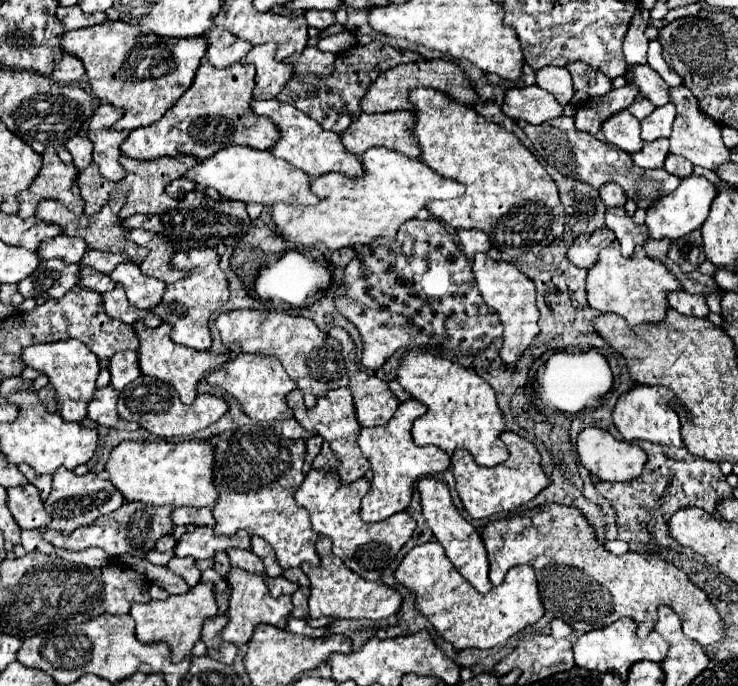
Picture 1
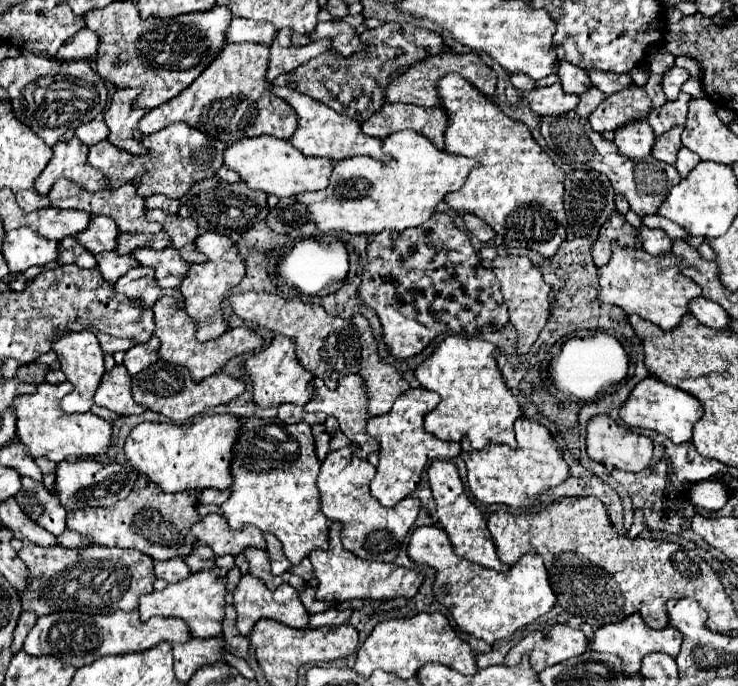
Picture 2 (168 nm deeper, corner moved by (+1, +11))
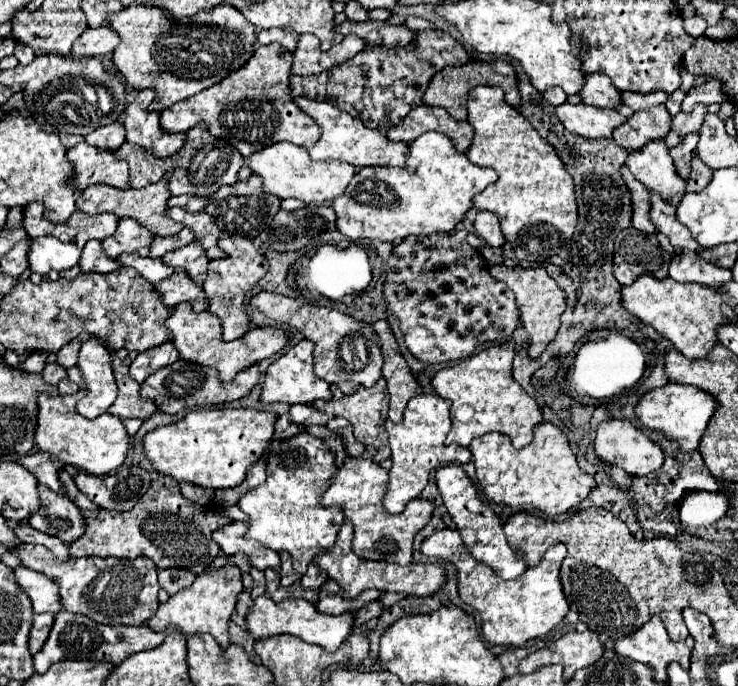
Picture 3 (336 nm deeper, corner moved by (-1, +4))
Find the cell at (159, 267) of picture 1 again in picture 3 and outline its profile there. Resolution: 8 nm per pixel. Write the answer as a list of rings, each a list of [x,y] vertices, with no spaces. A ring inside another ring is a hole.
[[[171,208],[169,216],[175,222],[183,222],[187,228],[191,228],[195,232],[197,240],[205,246],[209,260],[225,256],[223,250],[217,244],[219,242],[219,228],[217,228],[211,214],[207,214],[207,212],[189,212],[185,208]]]

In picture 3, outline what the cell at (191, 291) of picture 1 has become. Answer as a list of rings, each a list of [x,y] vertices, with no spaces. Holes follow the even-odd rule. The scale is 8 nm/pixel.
[[[225,236],[219,240],[219,244],[225,250],[225,258],[209,262],[209,272],[207,272],[207,280],[203,282],[203,288],[209,298],[209,310],[217,314],[223,322],[223,340],[229,342],[229,340],[237,340],[251,328],[247,316],[247,296],[255,288],[255,284],[269,272],[269,266],[265,254],[249,238]]]

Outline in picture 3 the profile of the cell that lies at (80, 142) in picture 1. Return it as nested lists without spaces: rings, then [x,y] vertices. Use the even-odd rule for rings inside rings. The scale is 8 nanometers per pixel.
[[[113,122],[105,128],[99,128],[95,132],[91,132],[89,136],[85,136],[85,142],[95,146],[95,148],[103,148],[103,150],[117,150],[125,144],[125,128],[119,122]]]

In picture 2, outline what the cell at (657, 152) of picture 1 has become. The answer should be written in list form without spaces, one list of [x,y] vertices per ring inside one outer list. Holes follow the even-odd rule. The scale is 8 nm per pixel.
[[[671,127],[667,133],[663,133],[661,137],[655,139],[655,145],[651,149],[651,157],[663,161],[663,163],[675,163],[675,157],[677,157],[677,151],[681,147],[681,135],[683,127]]]

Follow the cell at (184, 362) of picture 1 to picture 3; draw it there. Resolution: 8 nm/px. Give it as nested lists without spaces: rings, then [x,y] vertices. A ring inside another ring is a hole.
[[[183,302],[173,310],[173,314],[167,320],[167,326],[173,332],[173,344],[179,350],[179,356],[183,360],[217,368],[223,380],[231,380],[243,368],[277,354],[289,342],[289,330],[283,330],[277,326],[275,328],[271,328],[271,326],[251,328],[245,336],[241,336],[233,342],[225,342],[221,338],[221,334],[223,334],[221,320],[213,312],[193,312],[189,302]]]

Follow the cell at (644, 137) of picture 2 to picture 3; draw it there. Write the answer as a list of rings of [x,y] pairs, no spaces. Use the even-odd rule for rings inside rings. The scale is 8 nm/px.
[[[663,140],[649,142],[645,148],[631,152],[627,168],[647,190],[659,194],[665,202],[685,194],[687,180],[677,174],[673,158],[669,156],[669,148]]]

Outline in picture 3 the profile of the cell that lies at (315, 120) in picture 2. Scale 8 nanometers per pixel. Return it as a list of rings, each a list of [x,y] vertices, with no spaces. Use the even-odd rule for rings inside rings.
[[[295,98],[295,104],[303,112],[307,112],[323,130],[321,140],[309,150],[313,160],[331,160],[333,158],[333,160],[355,164],[357,168],[363,168],[363,166],[399,166],[399,168],[405,168],[407,166],[405,164],[407,152],[409,152],[407,142],[391,142],[383,132],[363,126],[363,122],[359,118],[353,118],[351,114],[339,110],[333,104],[309,100],[309,98]]]

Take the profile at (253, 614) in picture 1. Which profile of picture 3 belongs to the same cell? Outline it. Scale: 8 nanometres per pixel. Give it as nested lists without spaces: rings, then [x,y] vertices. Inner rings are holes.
[[[259,596],[255,598],[253,604],[253,612],[249,612],[247,616],[247,626],[249,632],[259,640],[259,638],[269,638],[269,636],[279,636],[279,634],[291,634],[297,636],[309,644],[317,644],[321,648],[325,648],[327,652],[335,652],[341,642],[351,634],[353,630],[353,622],[355,622],[355,614],[353,612],[343,612],[339,616],[329,616],[323,614],[315,608],[315,604],[303,600],[303,598],[287,598],[279,604],[275,604],[269,596]]]

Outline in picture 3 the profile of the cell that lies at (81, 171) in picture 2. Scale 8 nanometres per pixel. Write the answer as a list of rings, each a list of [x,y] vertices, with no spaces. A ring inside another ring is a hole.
[[[81,142],[67,152],[69,162],[75,166],[71,184],[75,188],[87,188],[93,184],[109,184],[115,188],[131,188],[127,160],[115,156],[113,150],[101,150]]]

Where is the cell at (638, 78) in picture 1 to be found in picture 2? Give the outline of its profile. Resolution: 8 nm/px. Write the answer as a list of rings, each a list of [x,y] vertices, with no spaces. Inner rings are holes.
[[[671,67],[671,69],[667,69],[663,73],[663,77],[661,77],[661,89],[663,89],[663,93],[667,95],[669,101],[675,101],[677,99],[679,91],[681,91],[681,85],[683,85],[683,81],[687,77],[689,77],[687,71],[685,69],[679,69],[679,67]]]

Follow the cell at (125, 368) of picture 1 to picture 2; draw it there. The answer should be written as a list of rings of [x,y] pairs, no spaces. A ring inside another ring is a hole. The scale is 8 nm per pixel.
[[[151,337],[147,343],[137,343],[133,345],[123,359],[123,365],[127,369],[129,375],[137,375],[141,369],[147,369],[151,363],[157,361],[157,353],[155,349],[159,349],[159,339]]]

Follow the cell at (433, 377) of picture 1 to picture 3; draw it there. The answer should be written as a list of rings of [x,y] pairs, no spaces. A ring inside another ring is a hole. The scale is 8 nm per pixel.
[[[505,342],[499,346],[491,346],[465,358],[463,362],[439,370],[431,386],[433,390],[451,400],[451,420],[453,428],[447,434],[445,444],[457,442],[461,446],[469,446],[473,438],[479,438],[487,432],[501,432],[511,436],[515,448],[521,448],[533,440],[533,428],[543,420],[543,412],[539,404],[515,382],[513,370],[513,354],[515,342]]]

